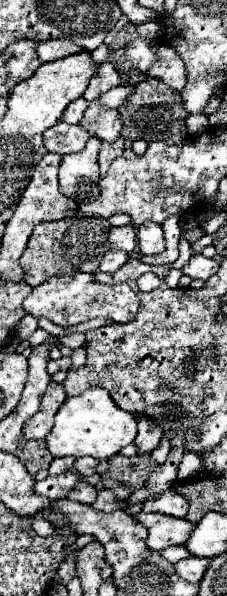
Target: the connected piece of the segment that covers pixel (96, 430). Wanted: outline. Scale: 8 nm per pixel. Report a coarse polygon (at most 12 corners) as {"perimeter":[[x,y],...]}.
{"perimeter":[[104,388],[68,398],[48,450],[112,458],[136,438],[136,418]]}

